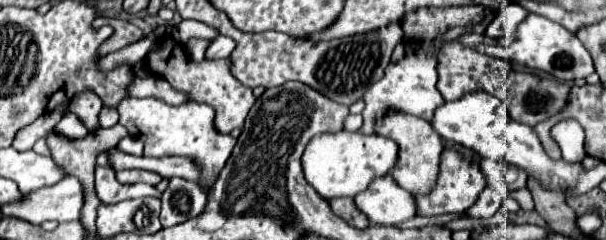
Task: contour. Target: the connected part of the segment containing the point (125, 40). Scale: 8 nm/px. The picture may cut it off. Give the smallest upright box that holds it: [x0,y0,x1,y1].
[99,19,141,55]

